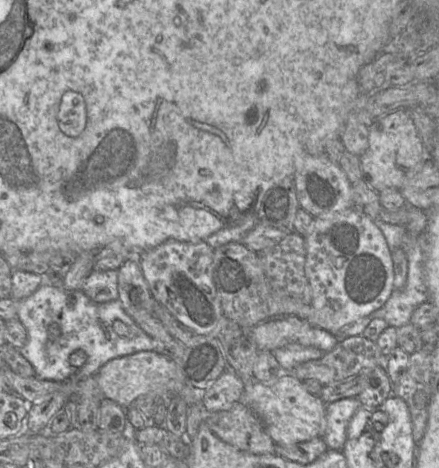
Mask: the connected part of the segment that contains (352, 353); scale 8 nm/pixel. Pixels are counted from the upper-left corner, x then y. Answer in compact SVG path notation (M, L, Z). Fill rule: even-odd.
M362 335L349 336L339 338L336 346L325 352L321 358L299 364L291 374L300 381L315 379L324 386L354 377L362 370L383 365L384 362L385 356L381 353L376 342Z

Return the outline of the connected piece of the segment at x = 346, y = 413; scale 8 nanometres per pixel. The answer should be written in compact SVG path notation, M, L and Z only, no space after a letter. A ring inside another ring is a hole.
M357 397L343 398L326 404L326 428L321 438L328 449L343 450L349 422L360 406Z

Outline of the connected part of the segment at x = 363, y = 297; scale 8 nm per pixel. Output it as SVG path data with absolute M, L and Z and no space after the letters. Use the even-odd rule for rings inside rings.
M354 208L313 219L306 243L305 274L311 287L311 305L335 329L369 316L394 291L392 251L377 221Z

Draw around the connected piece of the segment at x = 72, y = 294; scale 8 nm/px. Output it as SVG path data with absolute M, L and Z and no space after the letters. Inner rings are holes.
M59 282L40 285L27 298L15 301L15 306L17 318L27 331L27 343L18 350L31 363L35 376L42 380L62 382L71 376L85 379L94 376L108 361L141 351L167 354L165 345L148 336L126 314L118 299L96 303L82 290L66 290ZM115 321L121 321L128 326L133 337L116 334L113 330ZM51 323L58 324L60 328L60 337L54 341L49 341L47 337L47 328ZM77 350L82 350L87 355L86 362L80 368L75 368L69 363L69 356Z

